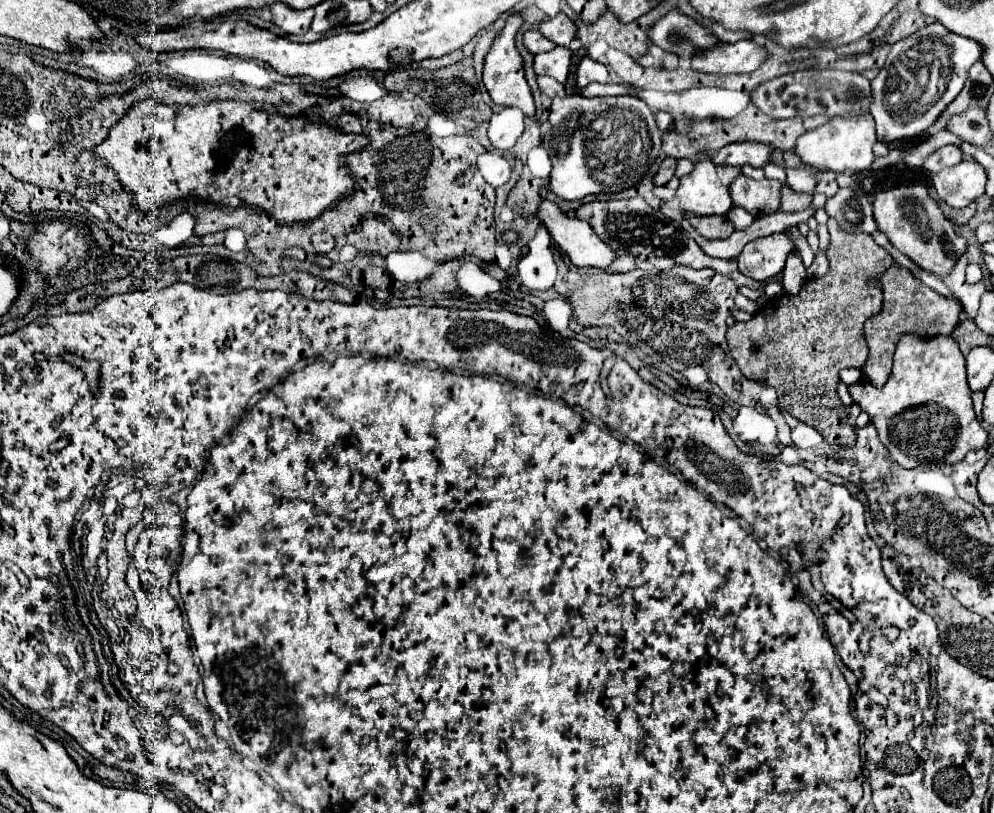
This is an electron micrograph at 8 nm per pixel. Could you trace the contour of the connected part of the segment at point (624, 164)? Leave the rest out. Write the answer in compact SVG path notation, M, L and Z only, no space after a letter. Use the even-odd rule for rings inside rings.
M571 94L553 98L549 122L551 132L543 136L543 148L553 162L549 188L563 200L581 200L587 194L599 192L621 192L637 184L659 158L661 134L653 112L635 96L585 98Z

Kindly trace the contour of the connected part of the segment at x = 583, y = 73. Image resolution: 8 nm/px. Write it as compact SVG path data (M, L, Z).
M585 56L577 66L575 84L577 88L585 88L589 82L609 82L609 72L603 64Z

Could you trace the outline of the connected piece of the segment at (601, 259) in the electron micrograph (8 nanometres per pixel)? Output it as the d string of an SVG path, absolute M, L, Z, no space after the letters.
M541 200L537 218L549 230L551 238L565 250L573 266L605 268L613 262L615 252L597 238L593 228L583 220L571 218L561 212L557 204Z

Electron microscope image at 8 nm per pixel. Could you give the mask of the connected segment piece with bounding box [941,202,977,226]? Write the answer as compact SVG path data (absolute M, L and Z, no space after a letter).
M973 202L973 204L969 204L967 208L961 208L961 210L957 210L957 208L951 208L951 206L947 206L947 204L941 204L941 210L943 210L943 214L947 216L947 220L951 220L953 224L967 224L969 220L971 220L971 216L975 214L975 208L977 208L977 204Z

